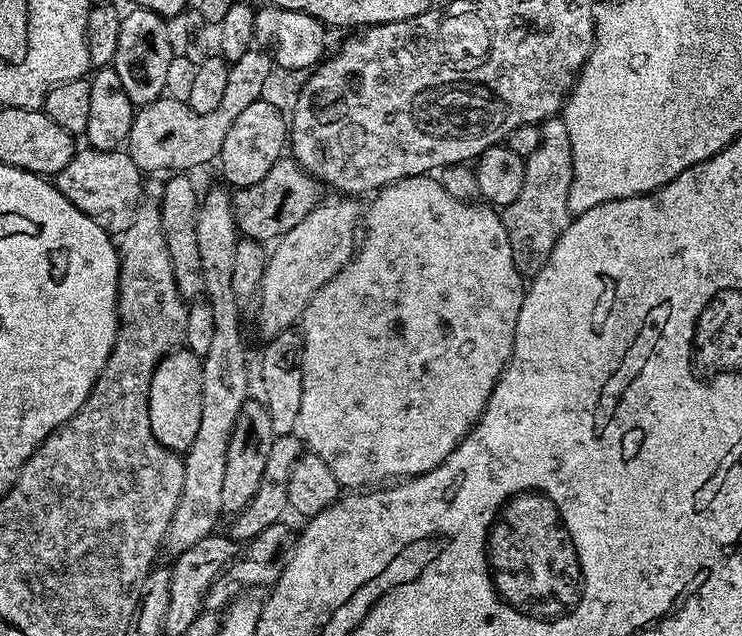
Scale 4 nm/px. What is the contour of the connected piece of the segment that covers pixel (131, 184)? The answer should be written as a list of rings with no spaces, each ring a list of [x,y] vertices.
[[[89,146],[77,149],[70,162],[56,172],[54,183],[56,189],[86,215],[103,218],[104,226],[112,234],[125,232],[132,225],[133,214],[144,192],[140,168],[135,166],[127,151],[121,149],[98,151]]]

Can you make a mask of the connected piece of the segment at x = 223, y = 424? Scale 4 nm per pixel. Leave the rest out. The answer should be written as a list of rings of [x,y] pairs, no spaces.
[[[212,188],[208,193],[203,193],[202,199],[199,201],[199,209],[196,213],[196,226],[197,226],[197,240],[198,240],[198,253],[202,262],[202,275],[205,278],[205,288],[203,295],[206,297],[206,303],[212,308],[214,316],[214,335],[211,336],[210,350],[206,351],[206,354],[202,358],[204,366],[204,377],[202,378],[202,422],[198,425],[198,435],[194,438],[194,442],[185,452],[184,470],[183,470],[183,484],[182,494],[179,498],[178,509],[174,512],[174,518],[171,519],[170,526],[167,528],[167,534],[165,536],[164,550],[170,556],[177,556],[185,553],[186,550],[194,546],[195,542],[200,542],[202,538],[210,536],[217,528],[215,528],[219,518],[222,518],[222,489],[223,489],[223,475],[226,470],[226,451],[230,442],[230,434],[234,430],[234,422],[238,418],[238,410],[242,410],[242,406],[248,399],[250,399],[250,392],[248,392],[248,356],[244,353],[244,336],[240,333],[240,311],[242,311],[242,305],[236,300],[233,289],[233,271],[234,271],[234,254],[236,250],[236,243],[238,241],[238,223],[237,216],[234,211],[233,197],[226,194],[220,188]]]

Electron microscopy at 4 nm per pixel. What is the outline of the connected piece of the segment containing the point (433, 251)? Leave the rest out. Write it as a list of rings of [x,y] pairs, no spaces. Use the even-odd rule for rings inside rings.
[[[428,174],[411,176],[405,180],[396,180],[392,184],[387,184],[385,188],[379,189],[371,197],[371,200],[372,205],[366,208],[368,244],[361,243],[358,251],[348,261],[348,265],[330,283],[322,286],[322,290],[318,290],[316,297],[306,306],[302,317],[304,353],[302,354],[302,402],[299,404],[300,409],[298,410],[298,435],[306,445],[307,451],[313,452],[315,456],[322,458],[322,462],[326,462],[326,466],[330,466],[334,478],[338,478],[340,487],[344,490],[372,490],[377,486],[387,485],[389,482],[399,482],[409,476],[421,476],[437,468],[459,446],[462,438],[466,438],[468,431],[476,425],[476,421],[484,413],[486,402],[490,398],[490,394],[494,390],[498,378],[504,373],[504,369],[507,368],[508,360],[512,357],[514,330],[518,326],[518,310],[522,310],[522,302],[524,301],[524,293],[526,291],[525,281],[521,277],[520,269],[516,267],[516,263],[514,262],[514,254],[510,254],[510,238],[506,238],[506,226],[504,225],[501,213],[497,209],[491,206],[485,206],[480,202],[464,203],[458,198],[451,197],[443,189],[439,179],[433,178]]]

